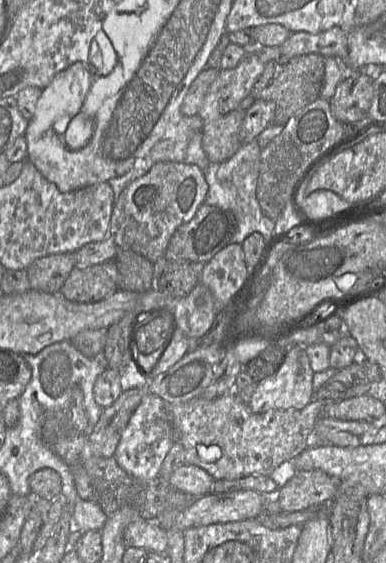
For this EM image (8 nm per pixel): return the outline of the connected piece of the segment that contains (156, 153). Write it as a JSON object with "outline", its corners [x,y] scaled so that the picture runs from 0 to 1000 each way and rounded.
{"outline":[[[479,206],[453,224],[446,242],[420,247],[319,313],[295,314],[277,323],[298,353],[347,320],[376,311],[409,288],[474,288],[495,242],[526,227],[526,215],[513,206]]]}

